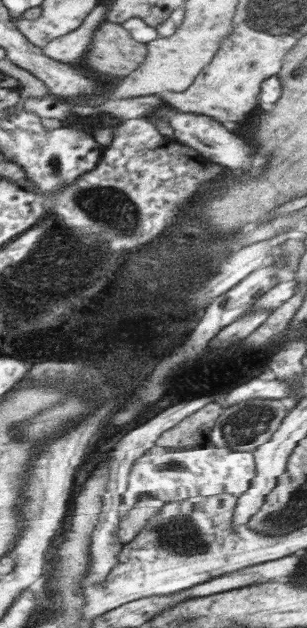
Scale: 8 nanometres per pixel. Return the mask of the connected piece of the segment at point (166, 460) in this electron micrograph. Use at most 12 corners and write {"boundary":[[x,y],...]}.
{"boundary":[[151,447],[131,467],[121,521],[143,499],[241,497],[255,455]]}

